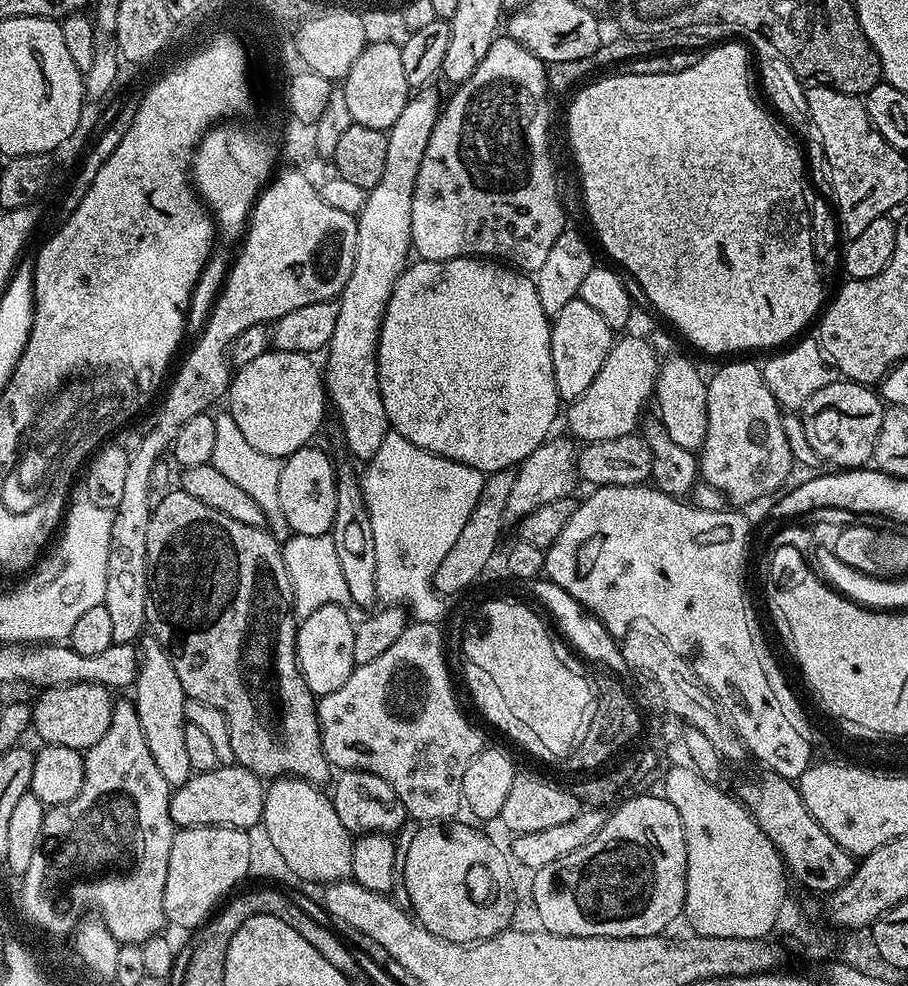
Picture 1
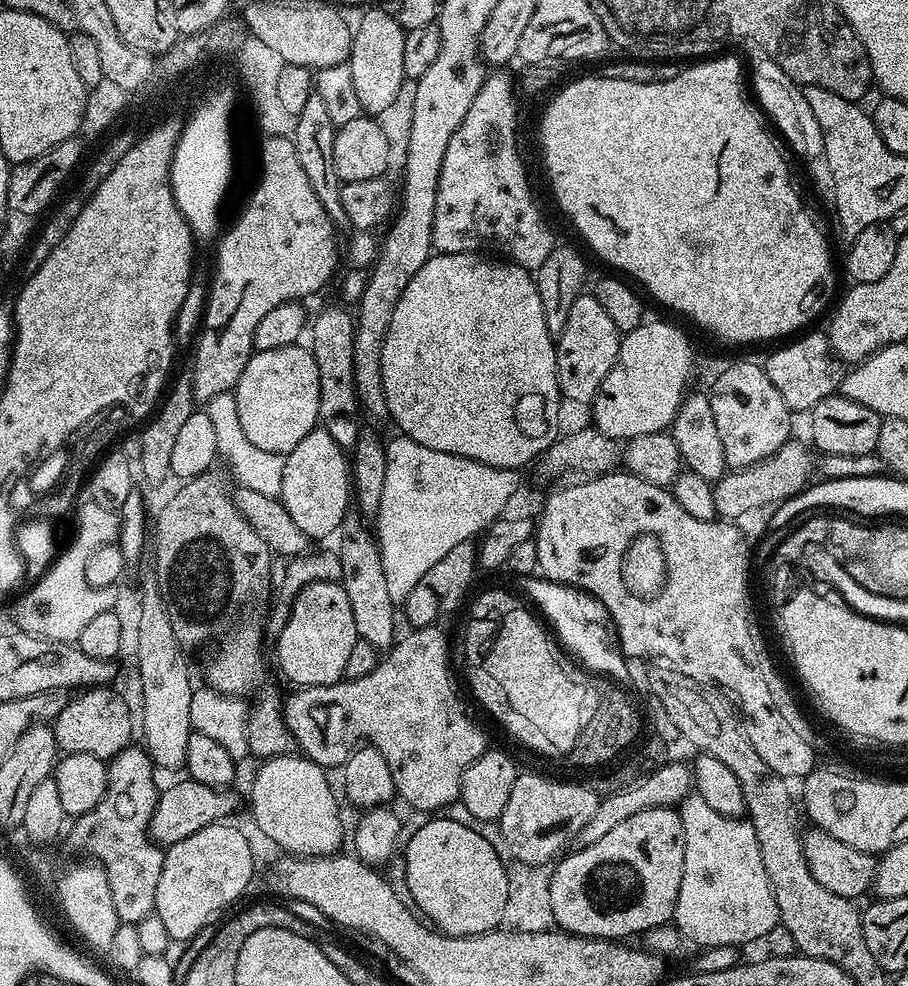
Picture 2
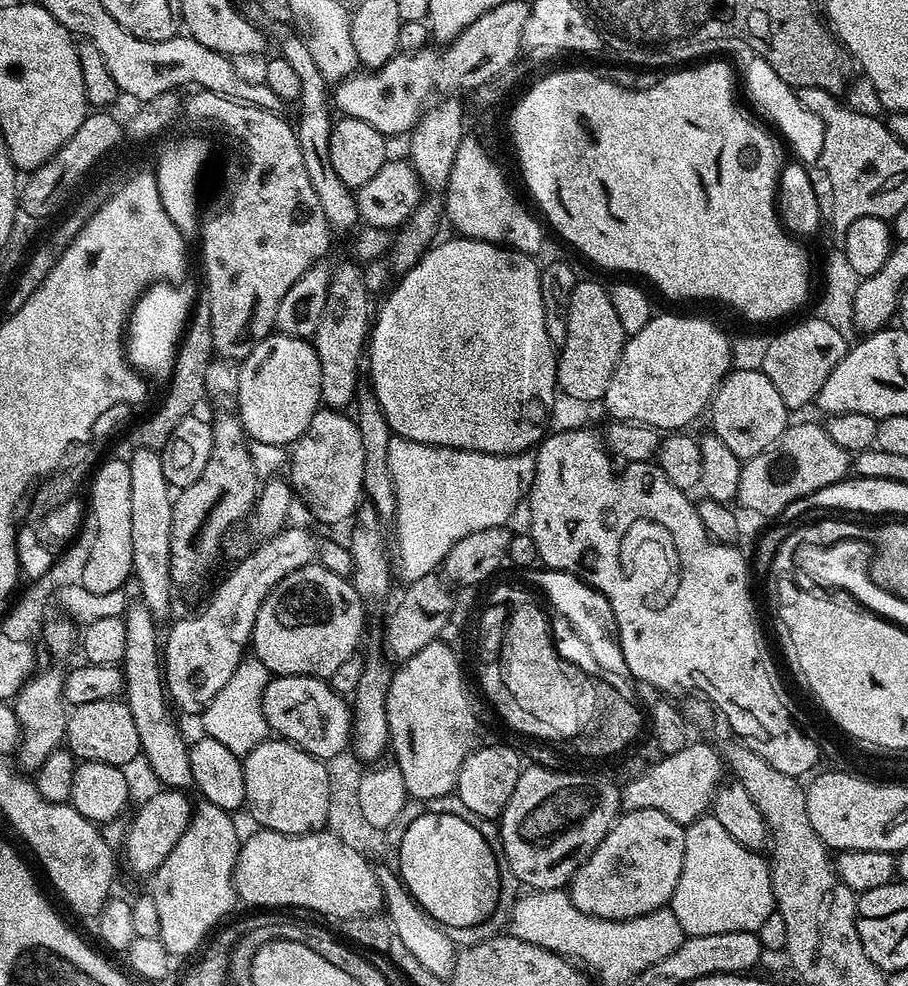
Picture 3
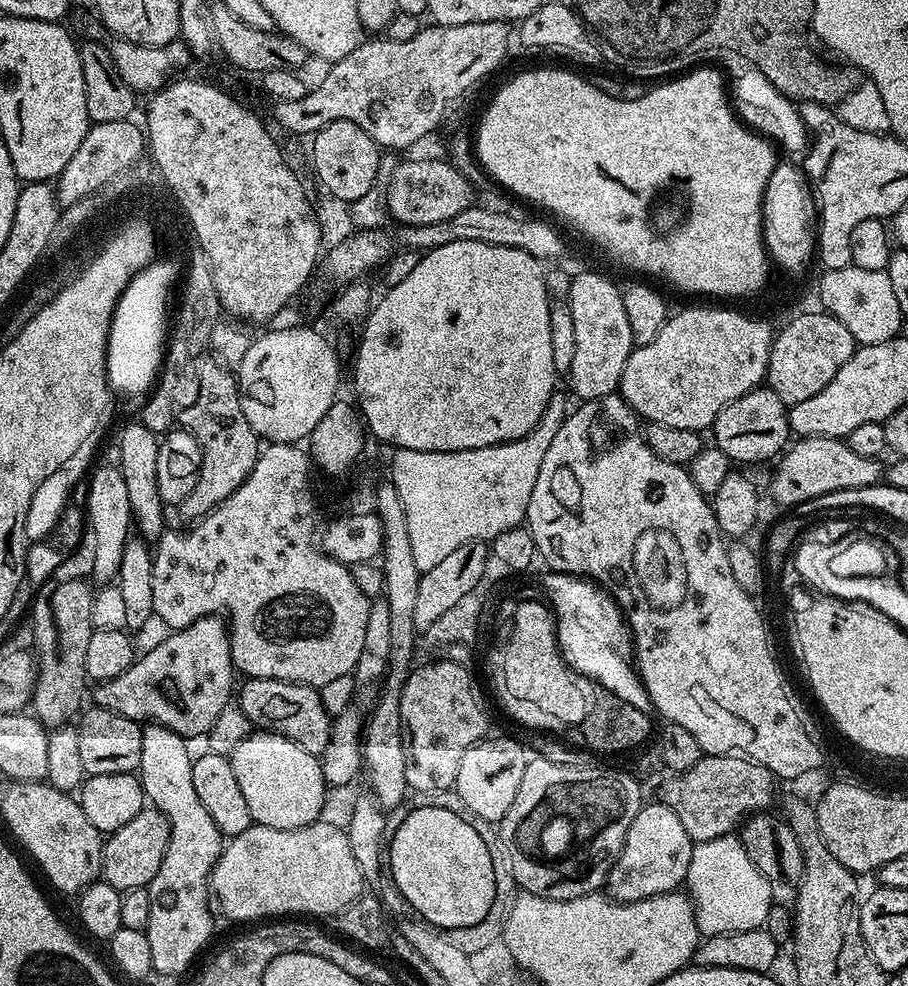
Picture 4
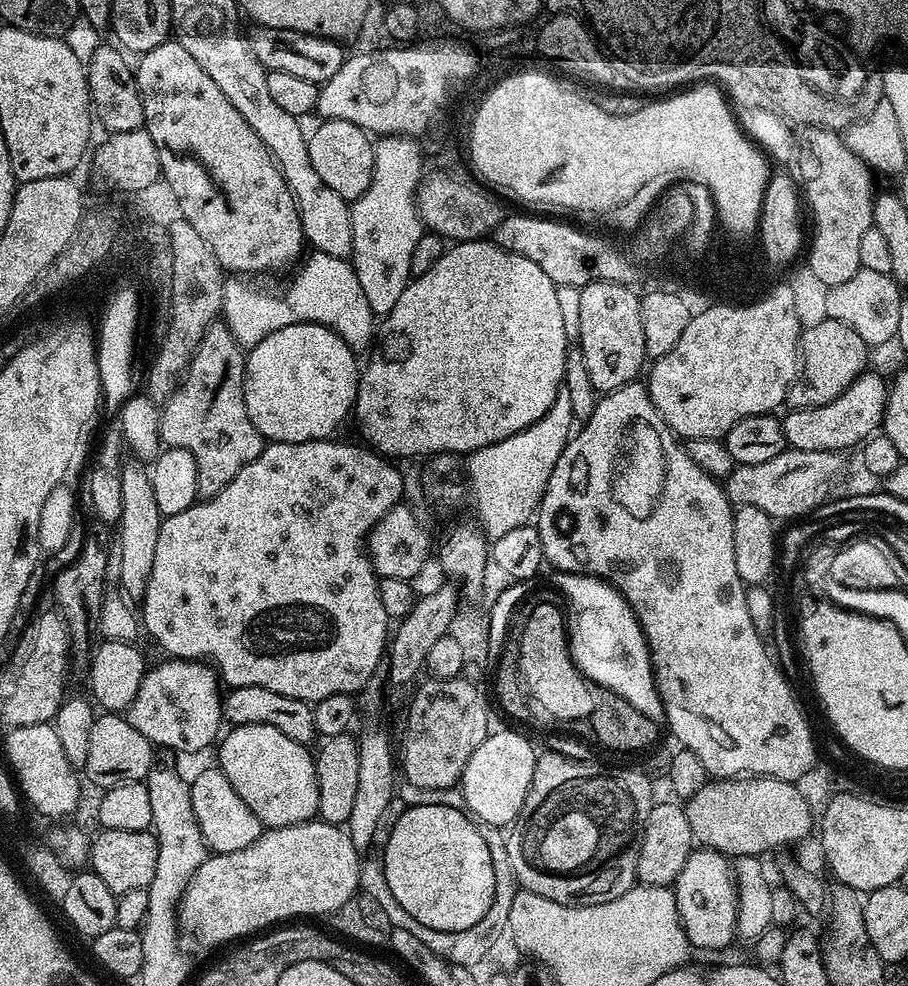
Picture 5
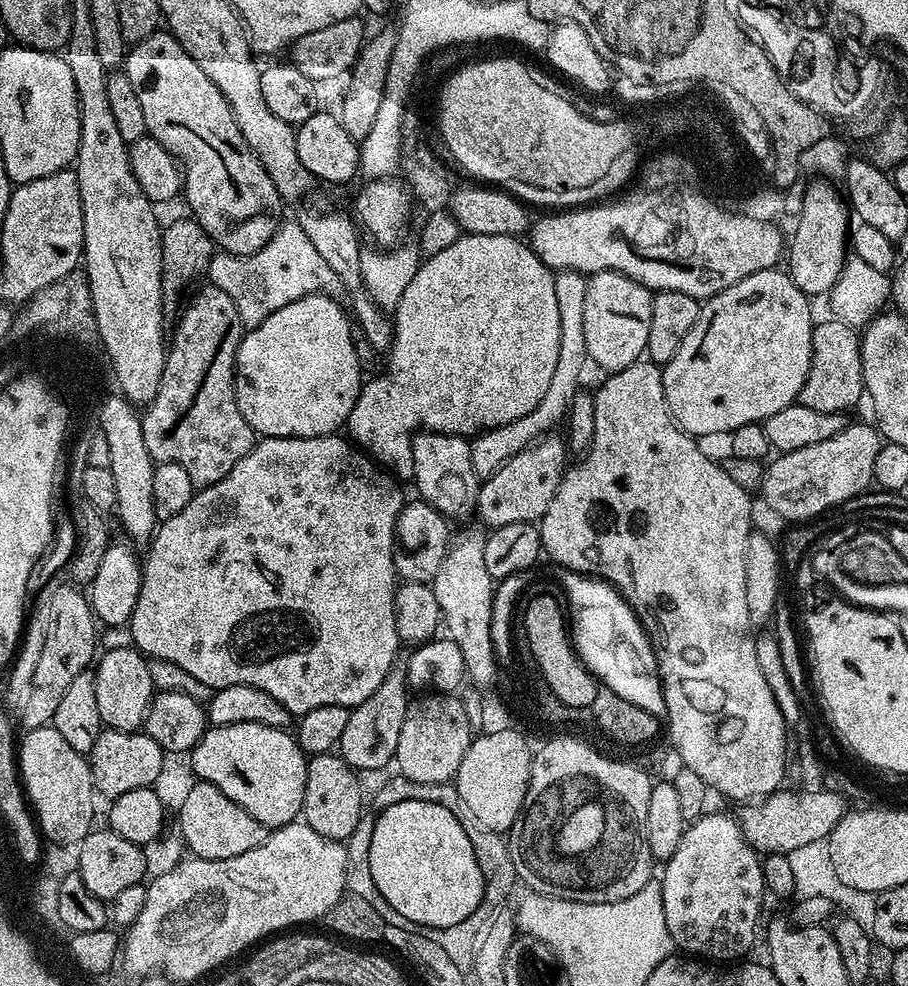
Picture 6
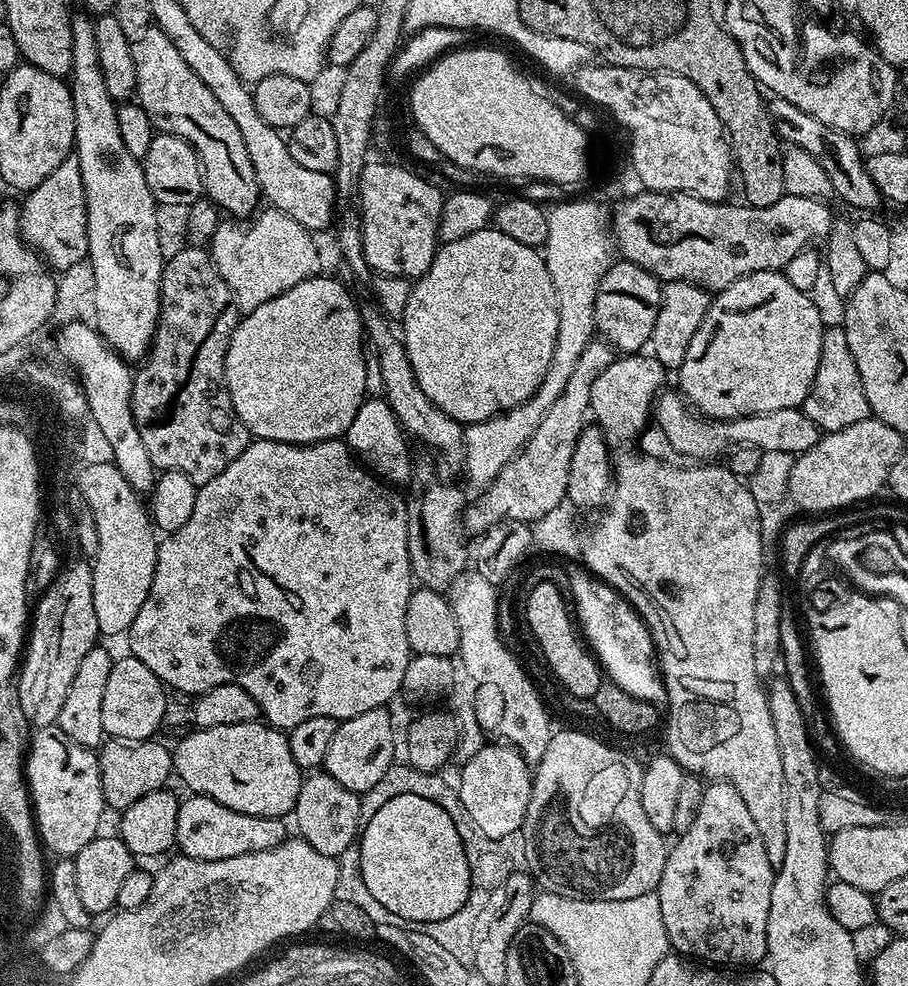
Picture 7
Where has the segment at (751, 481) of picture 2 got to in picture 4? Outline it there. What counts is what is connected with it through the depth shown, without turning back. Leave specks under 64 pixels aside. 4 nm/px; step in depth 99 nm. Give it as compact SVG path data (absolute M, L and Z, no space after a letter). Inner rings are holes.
M808 436L793 441L777 463L770 492L780 505L791 508L832 491L875 486L886 474L881 459L855 454L843 439L830 436Z

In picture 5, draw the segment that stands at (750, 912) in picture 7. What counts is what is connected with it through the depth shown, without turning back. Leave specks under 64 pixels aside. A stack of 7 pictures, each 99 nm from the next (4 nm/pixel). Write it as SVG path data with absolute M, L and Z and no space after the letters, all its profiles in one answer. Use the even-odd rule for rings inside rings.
M700 846L688 855L686 866L682 866L674 882L674 893L678 918L693 949L709 948L716 952L730 947L732 939L737 939L737 889L733 865L724 853Z

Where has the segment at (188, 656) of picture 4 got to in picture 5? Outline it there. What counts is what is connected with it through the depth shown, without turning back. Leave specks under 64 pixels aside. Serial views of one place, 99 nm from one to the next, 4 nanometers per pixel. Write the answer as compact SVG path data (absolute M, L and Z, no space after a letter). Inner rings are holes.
M164 658L161 664L151 665L141 678L136 697L128 703L126 719L157 749L200 752L210 747L222 732L222 684L215 668L179 658Z

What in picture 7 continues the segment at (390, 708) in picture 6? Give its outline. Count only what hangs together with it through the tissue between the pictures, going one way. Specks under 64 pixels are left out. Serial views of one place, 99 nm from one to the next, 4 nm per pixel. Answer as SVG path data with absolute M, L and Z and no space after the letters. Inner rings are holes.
M387 707L366 710L358 718L341 720L337 723L330 750L326 750L323 771L332 775L346 790L364 793L374 786L387 768L394 763L392 755L396 752L396 732L392 729L392 716Z

